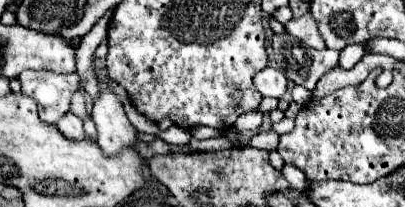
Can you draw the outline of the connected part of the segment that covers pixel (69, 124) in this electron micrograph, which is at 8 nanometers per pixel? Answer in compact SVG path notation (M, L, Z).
M66 113L58 123L56 127L66 135L66 137L84 137L84 129L82 129L82 119L76 117L74 113Z

